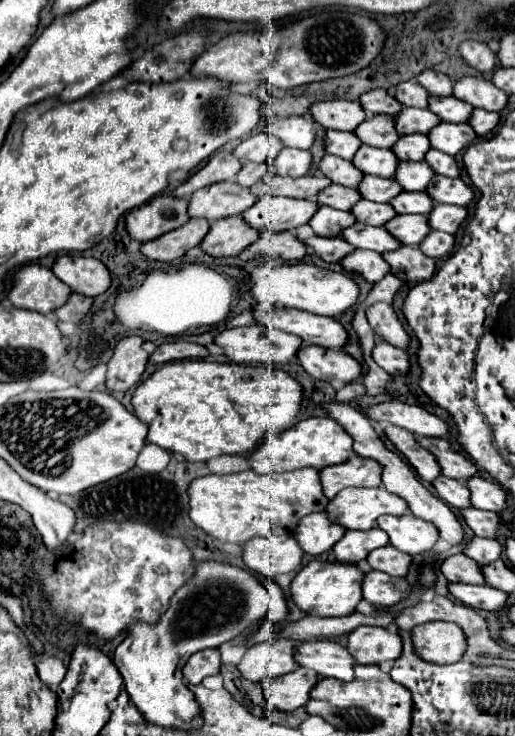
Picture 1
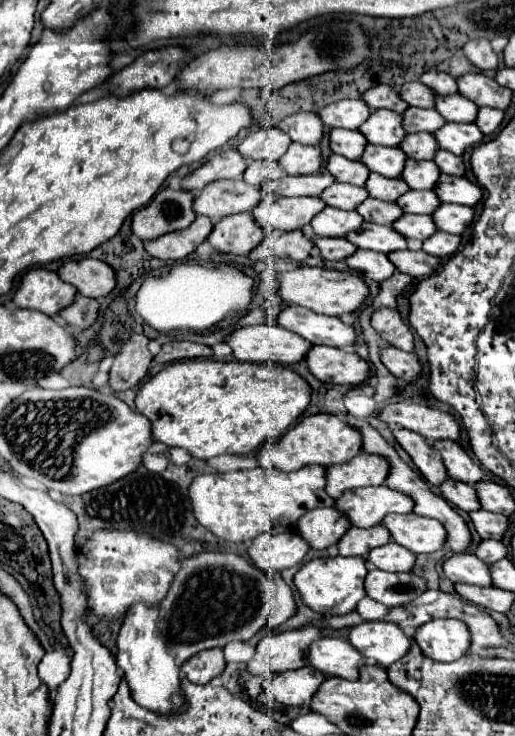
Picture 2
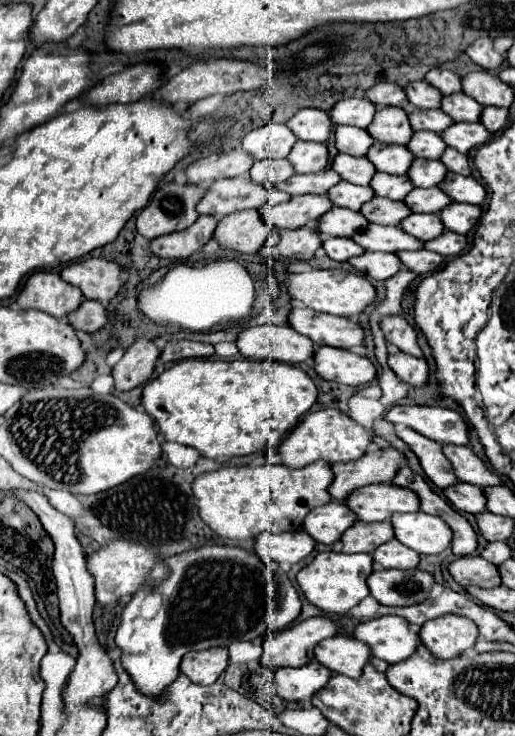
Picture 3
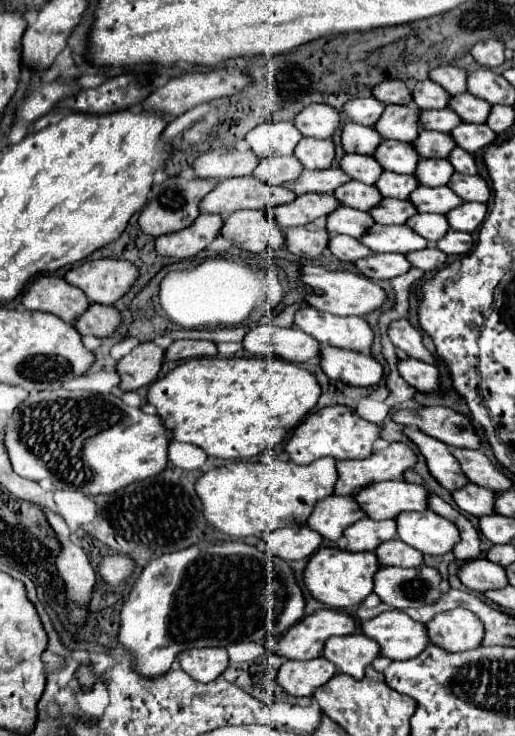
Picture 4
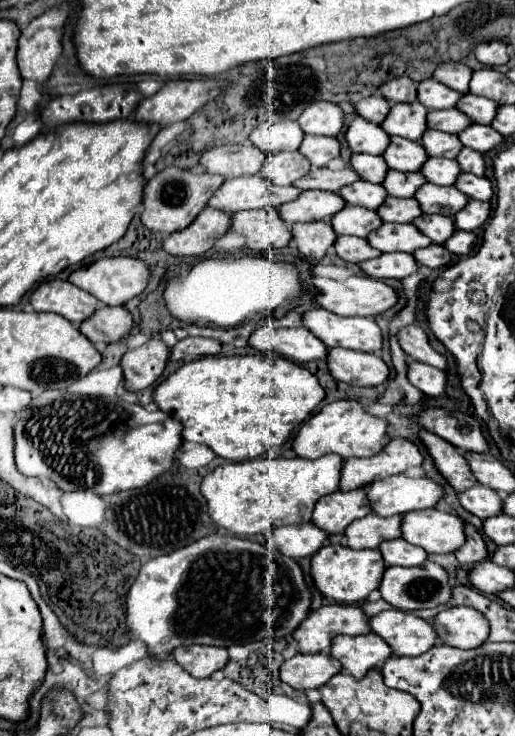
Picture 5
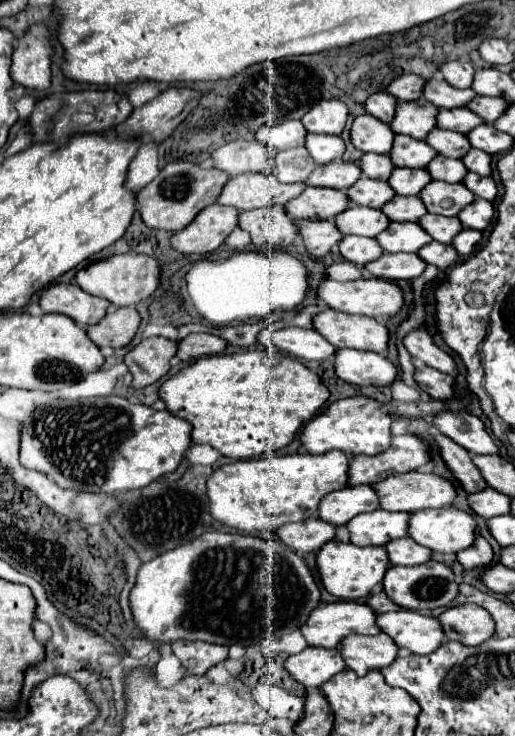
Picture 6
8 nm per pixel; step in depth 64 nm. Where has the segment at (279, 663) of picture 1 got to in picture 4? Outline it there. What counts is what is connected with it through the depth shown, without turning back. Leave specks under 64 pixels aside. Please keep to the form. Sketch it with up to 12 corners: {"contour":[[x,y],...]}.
{"contour":[[322,608],[266,650],[288,660],[320,656],[324,640],[354,632],[354,620]]}

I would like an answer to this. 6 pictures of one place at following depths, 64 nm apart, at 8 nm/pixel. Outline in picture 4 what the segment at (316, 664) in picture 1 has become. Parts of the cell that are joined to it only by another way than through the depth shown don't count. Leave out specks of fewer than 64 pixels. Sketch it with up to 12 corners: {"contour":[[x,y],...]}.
{"contour":[[356,632],[328,638],[320,656],[360,680],[378,656],[374,640]]}

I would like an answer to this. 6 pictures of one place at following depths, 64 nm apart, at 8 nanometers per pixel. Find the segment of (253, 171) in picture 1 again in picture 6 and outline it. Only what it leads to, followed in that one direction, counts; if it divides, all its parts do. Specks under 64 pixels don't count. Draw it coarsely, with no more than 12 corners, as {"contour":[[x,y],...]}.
{"contour":[[306,148],[274,156],[272,178],[304,182],[314,168]]}

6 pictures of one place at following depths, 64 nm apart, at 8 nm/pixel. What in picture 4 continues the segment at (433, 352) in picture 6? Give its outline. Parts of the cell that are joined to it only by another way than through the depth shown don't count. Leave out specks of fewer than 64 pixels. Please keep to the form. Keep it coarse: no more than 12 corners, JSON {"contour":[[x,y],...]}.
{"contour":[[408,320],[392,322],[388,336],[408,356],[434,364],[422,334]]}

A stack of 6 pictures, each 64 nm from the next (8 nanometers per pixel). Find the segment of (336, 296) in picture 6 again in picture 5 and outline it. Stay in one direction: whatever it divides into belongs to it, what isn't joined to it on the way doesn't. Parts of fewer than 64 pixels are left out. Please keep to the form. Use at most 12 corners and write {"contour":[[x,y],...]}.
{"contour":[[312,278],[314,302],[338,316],[376,316],[396,304],[382,280]]}

